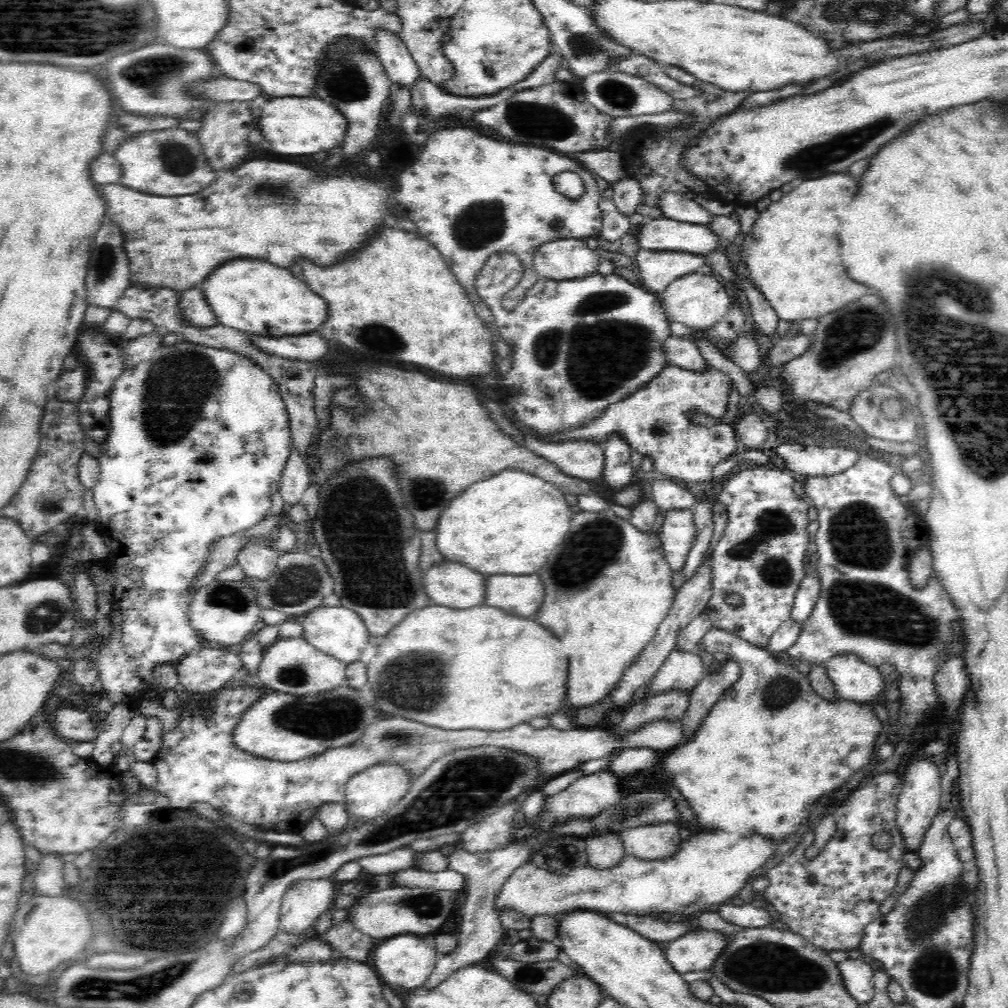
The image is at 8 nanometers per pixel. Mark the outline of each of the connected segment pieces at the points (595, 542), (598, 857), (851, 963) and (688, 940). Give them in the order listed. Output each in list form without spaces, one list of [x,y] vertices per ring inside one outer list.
[[[581,510],[573,515],[570,534],[564,538],[564,544],[556,548],[538,572],[546,590],[544,602],[548,604],[534,614],[534,620],[552,630],[564,644],[564,654],[568,654],[570,660],[565,704],[572,704],[570,708],[584,708],[606,698],[618,686],[626,668],[652,642],[673,605],[676,594],[672,587],[674,571],[670,569],[658,541],[658,529],[655,525],[652,532],[642,532],[610,510]]]
[[[619,834],[586,836],[587,865],[592,868],[614,868],[625,856]]]
[[[848,957],[837,963],[844,986],[859,1003],[869,1002],[874,996],[874,968],[860,958]]]
[[[701,929],[684,934],[666,944],[666,960],[681,974],[711,968],[731,936],[717,930]]]

